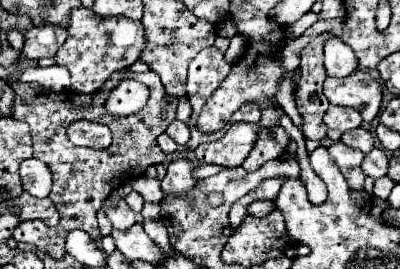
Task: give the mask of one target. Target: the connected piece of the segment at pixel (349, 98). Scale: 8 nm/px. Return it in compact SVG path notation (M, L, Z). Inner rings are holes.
M356 70L344 78L328 76L324 80L324 96L330 104L356 108L364 122L372 122L380 110L382 86L366 70Z

